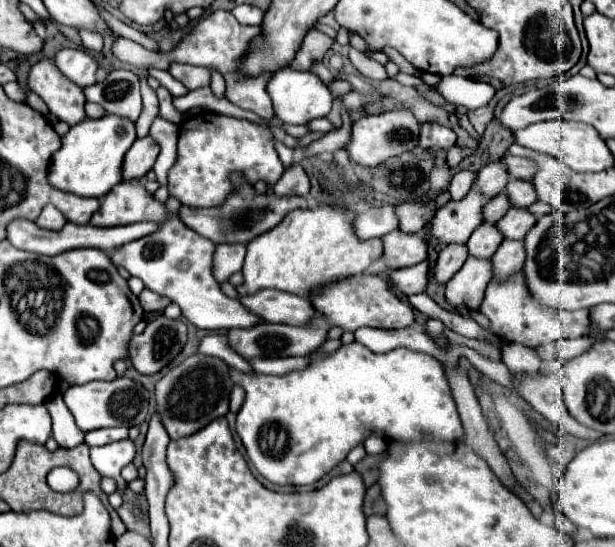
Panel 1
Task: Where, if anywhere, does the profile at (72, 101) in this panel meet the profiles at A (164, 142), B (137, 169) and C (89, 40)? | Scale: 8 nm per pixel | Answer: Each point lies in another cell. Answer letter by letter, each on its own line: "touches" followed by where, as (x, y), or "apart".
A: apart
B: apart
C: apart

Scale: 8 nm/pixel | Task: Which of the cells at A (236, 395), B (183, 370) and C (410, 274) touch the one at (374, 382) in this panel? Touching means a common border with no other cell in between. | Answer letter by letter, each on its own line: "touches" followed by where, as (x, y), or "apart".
A: touches (244, 395)
B: touches (231, 376)
C: apart

